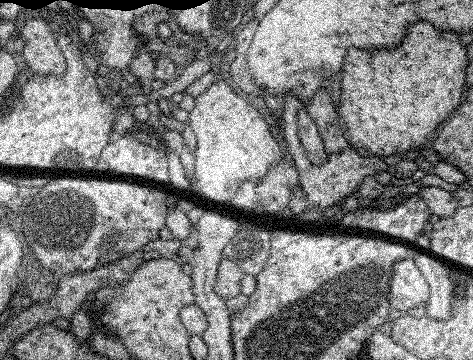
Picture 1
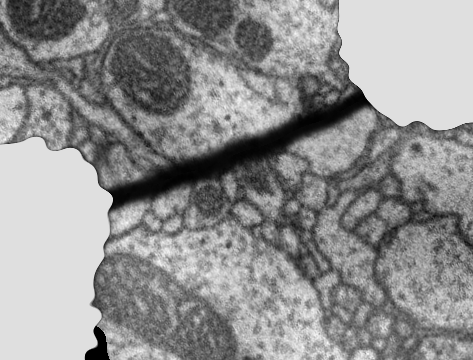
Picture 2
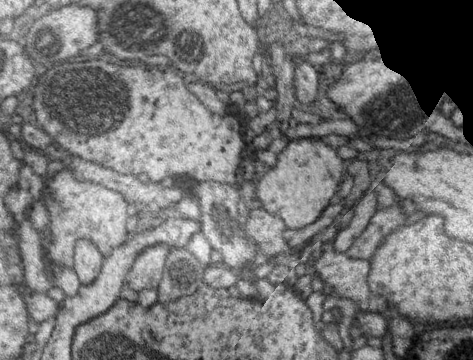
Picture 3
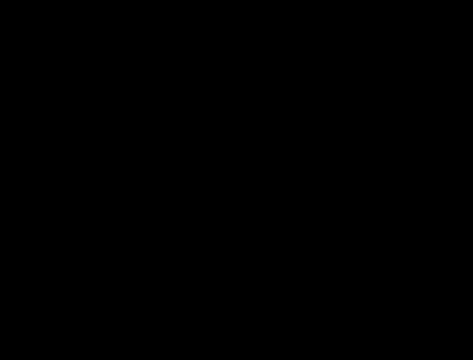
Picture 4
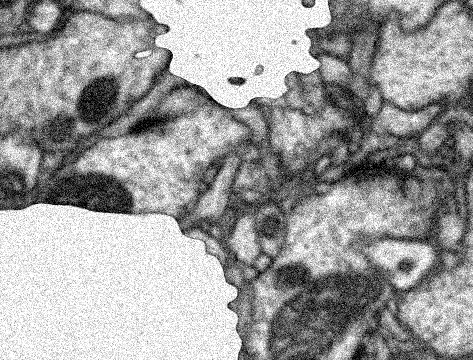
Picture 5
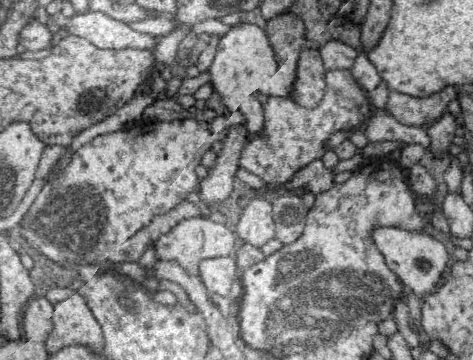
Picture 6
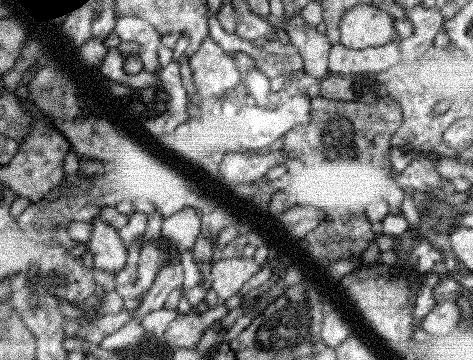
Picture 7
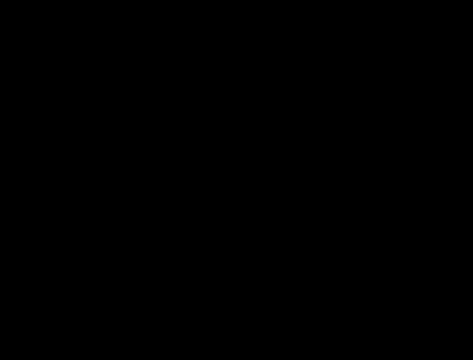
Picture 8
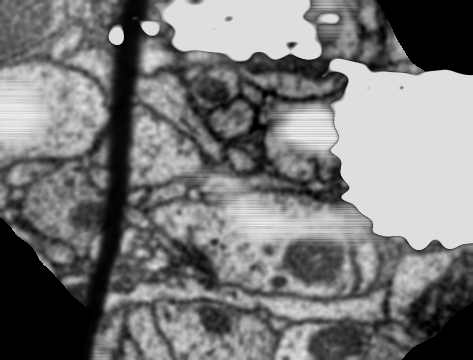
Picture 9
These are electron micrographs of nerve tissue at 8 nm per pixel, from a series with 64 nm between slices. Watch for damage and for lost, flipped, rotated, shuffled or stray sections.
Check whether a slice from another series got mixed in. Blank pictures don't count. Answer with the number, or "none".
7

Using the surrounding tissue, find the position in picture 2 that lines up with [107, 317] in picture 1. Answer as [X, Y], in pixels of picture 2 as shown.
[98, 160]

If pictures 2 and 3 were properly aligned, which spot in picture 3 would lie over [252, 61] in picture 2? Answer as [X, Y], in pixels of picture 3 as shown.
[190, 68]

